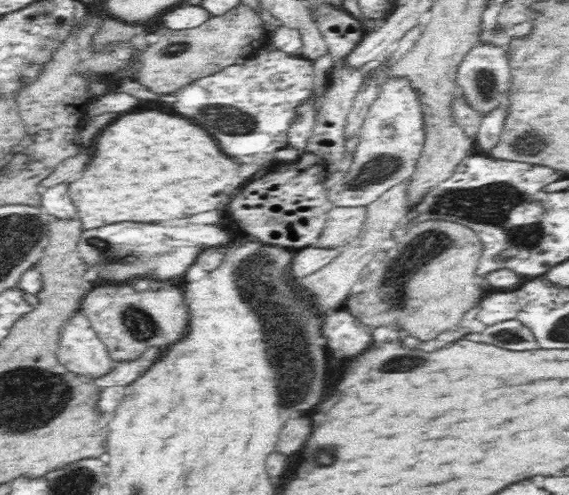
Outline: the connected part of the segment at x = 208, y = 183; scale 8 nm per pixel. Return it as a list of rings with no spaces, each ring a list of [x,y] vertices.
[[[139,111],[119,117],[115,123],[107,125],[95,141],[95,153],[85,167],[83,179],[68,183],[68,192],[84,228],[97,228],[131,221],[131,223],[153,223],[183,219],[189,215],[223,209],[232,198],[235,187],[243,184],[241,163],[225,155],[215,139],[199,125],[179,115],[169,115],[161,111]]]

